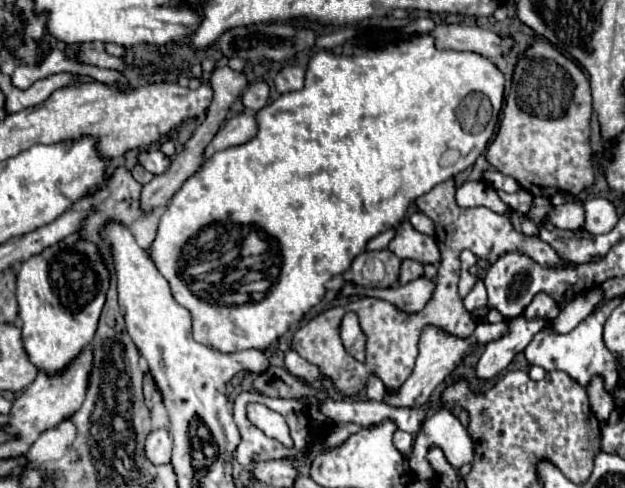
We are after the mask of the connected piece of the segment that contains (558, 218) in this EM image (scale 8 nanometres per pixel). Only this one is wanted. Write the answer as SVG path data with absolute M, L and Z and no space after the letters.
M562 204L562 206L552 206L548 212L548 224L562 228L562 230L578 230L584 224L584 214L582 206L578 204Z

